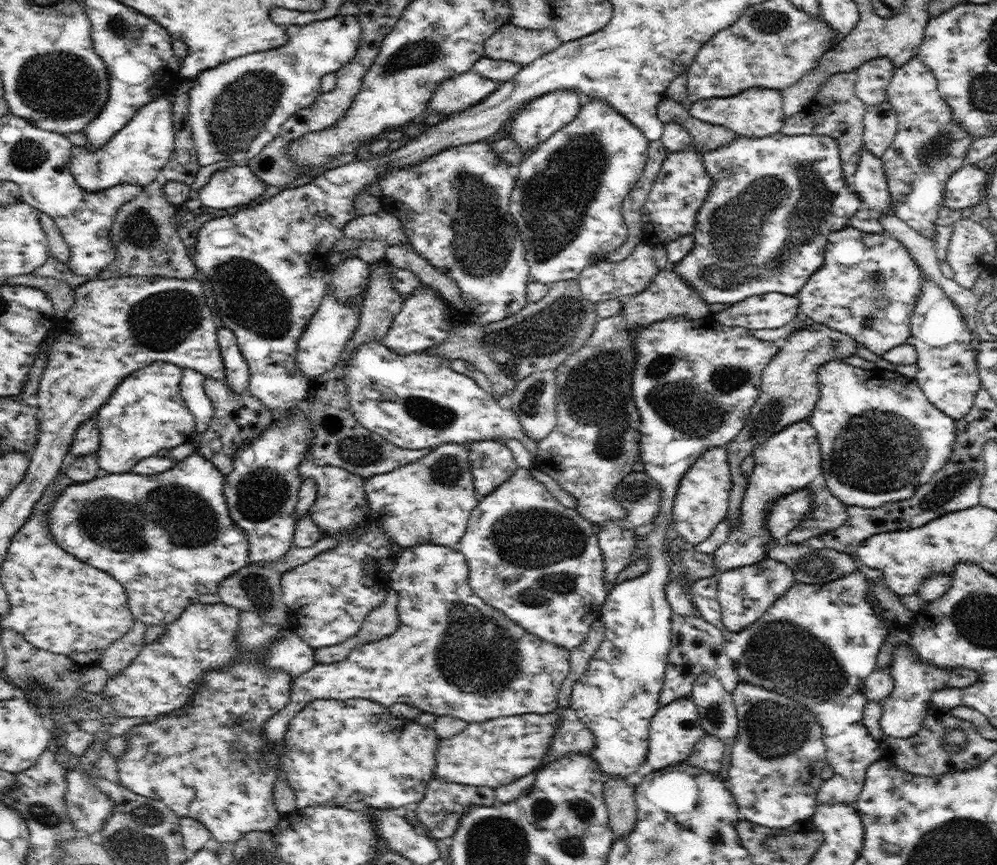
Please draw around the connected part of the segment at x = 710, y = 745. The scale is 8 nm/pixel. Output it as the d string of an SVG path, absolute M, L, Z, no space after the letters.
M705 732L687 759L688 764L693 767L703 768L704 773L719 774L724 751L725 742L717 736Z

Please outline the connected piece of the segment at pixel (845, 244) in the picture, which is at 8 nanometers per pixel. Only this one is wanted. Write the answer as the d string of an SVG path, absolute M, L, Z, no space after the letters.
M847 224L842 230L830 234L826 245L824 263L818 268L806 285L797 293L800 309L811 322L822 323L858 342L882 357L891 348L910 341L911 316L922 289L922 271L910 256L909 250L890 234L869 233Z

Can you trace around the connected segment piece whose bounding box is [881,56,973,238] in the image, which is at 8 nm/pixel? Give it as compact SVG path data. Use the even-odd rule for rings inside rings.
M917 56L897 68L887 84L886 94L887 101L894 107L898 123L892 144L881 156L893 208L896 216L916 232L934 238L937 228L934 222L938 218L938 211L943 206L948 179L953 172L966 163L965 156L973 137L963 126L954 122L952 109L939 94L933 72Z

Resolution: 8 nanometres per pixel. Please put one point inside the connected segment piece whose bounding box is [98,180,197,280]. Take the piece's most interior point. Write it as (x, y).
(144, 232)

